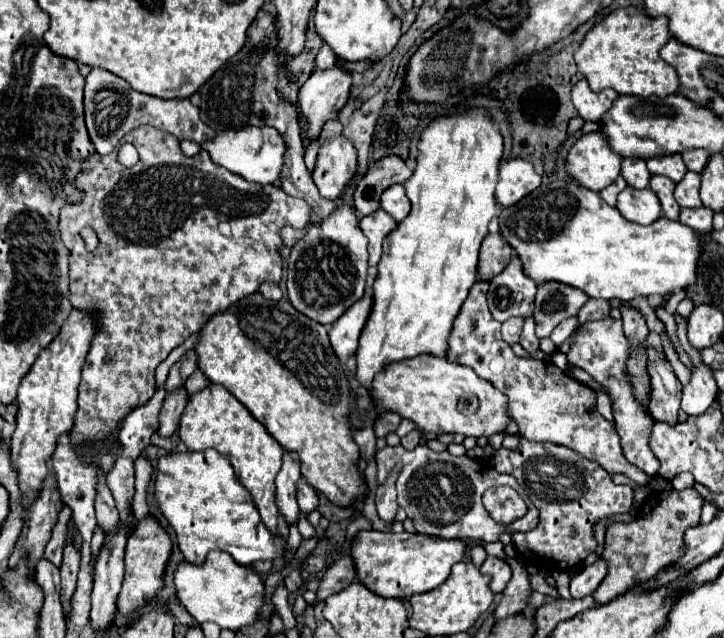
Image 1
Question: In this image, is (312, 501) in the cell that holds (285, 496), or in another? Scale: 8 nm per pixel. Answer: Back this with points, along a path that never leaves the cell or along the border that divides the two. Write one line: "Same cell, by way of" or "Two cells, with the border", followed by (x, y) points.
Two cells, with the border (302, 479), (300, 479), (296, 483), (296, 497), (302, 515)

